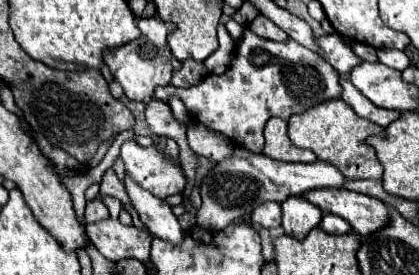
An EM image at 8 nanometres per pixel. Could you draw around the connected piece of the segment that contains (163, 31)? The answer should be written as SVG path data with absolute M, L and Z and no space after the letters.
M152 17L152 19L138 19L138 27L142 35L136 41L130 41L120 49L106 53L106 65L110 67L110 73L114 75L114 79L122 85L124 95L128 99L148 103L156 87L166 87L172 79L172 65L170 65L172 53L166 37L170 31L176 29L176 25L166 23L160 17Z

